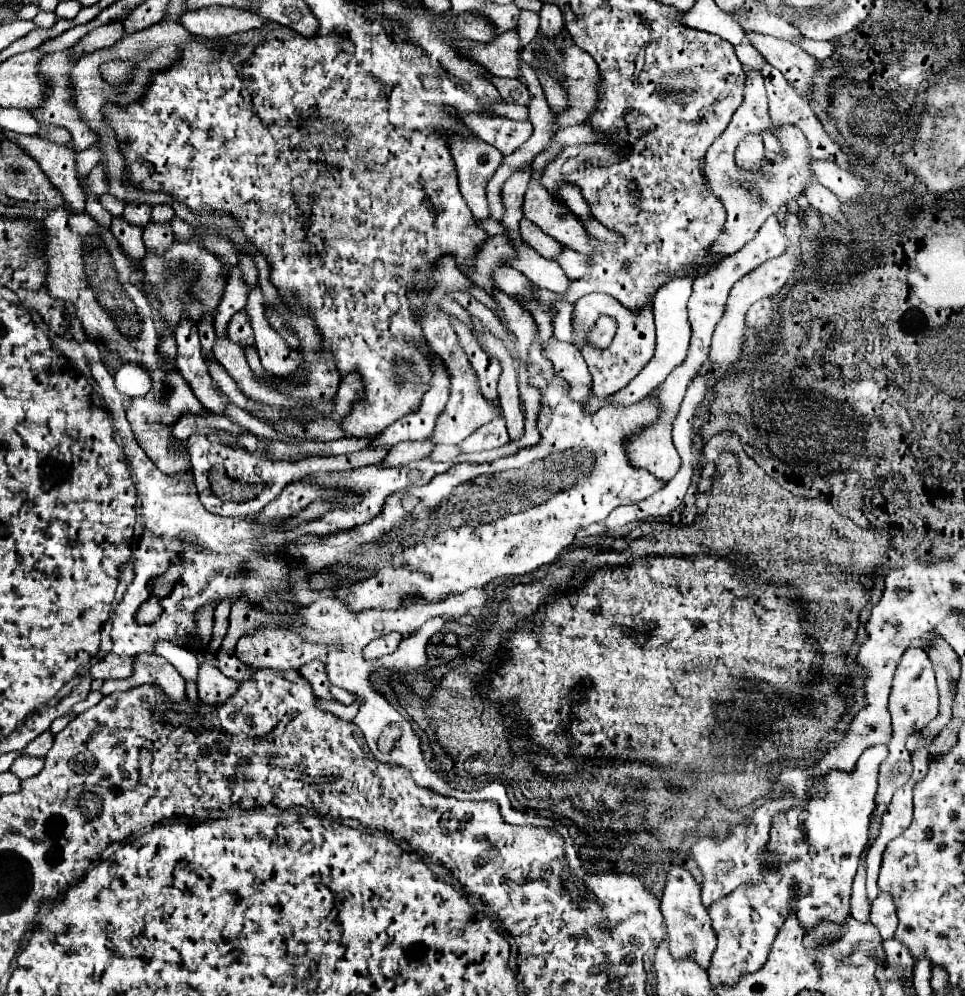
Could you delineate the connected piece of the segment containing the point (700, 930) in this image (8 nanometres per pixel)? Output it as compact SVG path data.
M674 866L670 870L670 874L666 878L664 892L662 892L660 908L662 908L662 914L664 914L664 924L666 924L666 934L668 934L668 944L670 944L672 958L676 958L676 960L692 958L694 962L698 962L698 966L708 970L712 952L716 948L716 934L712 930L710 916L708 916L706 908L702 906L700 886L692 878L692 874L688 870L684 870L682 866Z

